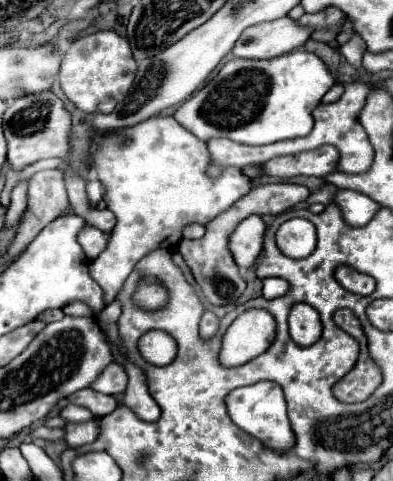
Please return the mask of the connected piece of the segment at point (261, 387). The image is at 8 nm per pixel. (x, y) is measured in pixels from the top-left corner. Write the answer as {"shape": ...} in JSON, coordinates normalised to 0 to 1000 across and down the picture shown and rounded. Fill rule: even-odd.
{"shape":[[[667,790],[641,802],[616,802],[606,811],[590,811],[575,827],[575,844],[580,861],[590,865],[590,877],[606,881],[636,906],[656,911],[677,931],[702,940],[733,940],[738,931],[748,931],[748,898],[728,865],[728,832],[718,807],[702,794]]]}

